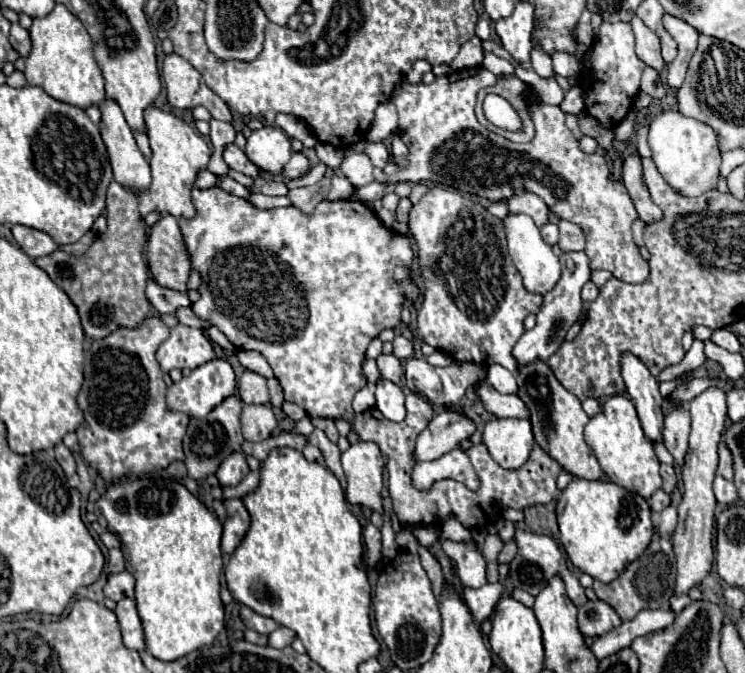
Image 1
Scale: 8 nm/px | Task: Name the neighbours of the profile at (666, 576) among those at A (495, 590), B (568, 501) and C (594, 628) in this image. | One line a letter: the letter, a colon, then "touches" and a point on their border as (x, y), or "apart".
A: apart
B: touches (627, 565)
C: touches (611, 607)

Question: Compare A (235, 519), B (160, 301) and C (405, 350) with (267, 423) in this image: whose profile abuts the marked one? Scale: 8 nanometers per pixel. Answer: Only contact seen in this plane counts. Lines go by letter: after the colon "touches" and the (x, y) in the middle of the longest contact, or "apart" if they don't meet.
A: apart
B: apart
C: apart

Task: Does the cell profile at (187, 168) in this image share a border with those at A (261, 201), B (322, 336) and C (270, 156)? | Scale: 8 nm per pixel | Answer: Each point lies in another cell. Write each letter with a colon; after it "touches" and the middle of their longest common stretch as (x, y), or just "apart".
A: apart
B: touches (193, 205)
C: apart

